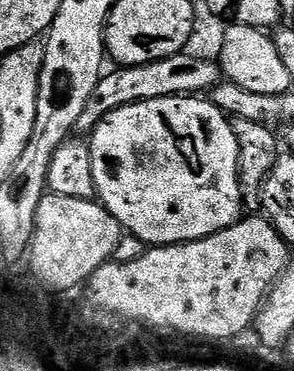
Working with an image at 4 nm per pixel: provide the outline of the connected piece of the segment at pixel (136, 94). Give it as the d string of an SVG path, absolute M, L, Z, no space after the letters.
M191 52L174 54L165 60L151 62L148 66L120 66L108 69L99 79L97 88L93 88L93 96L89 96L89 101L85 103L85 112L81 112L81 117L75 125L75 134L90 136L97 124L101 124L101 120L105 120L105 116L109 116L109 112L117 108L158 98L199 96L210 92L220 81L221 67L218 61L194 58Z

